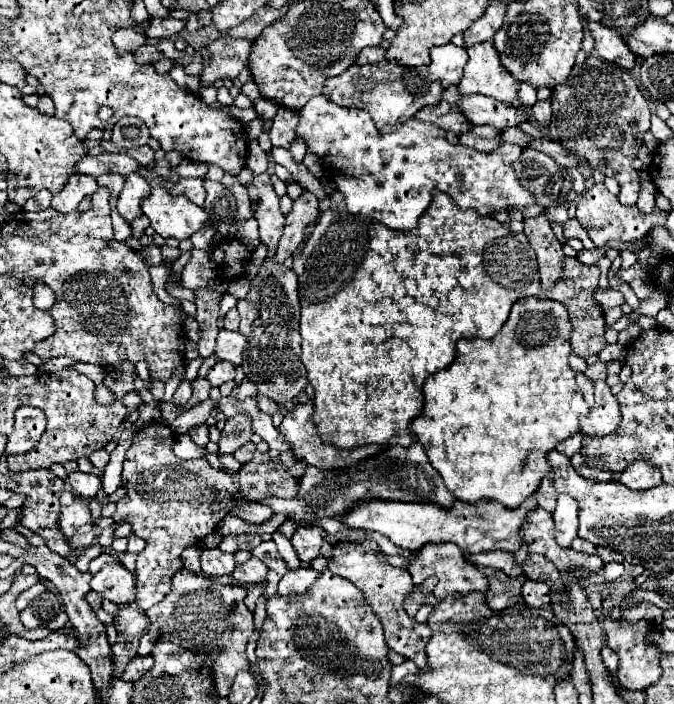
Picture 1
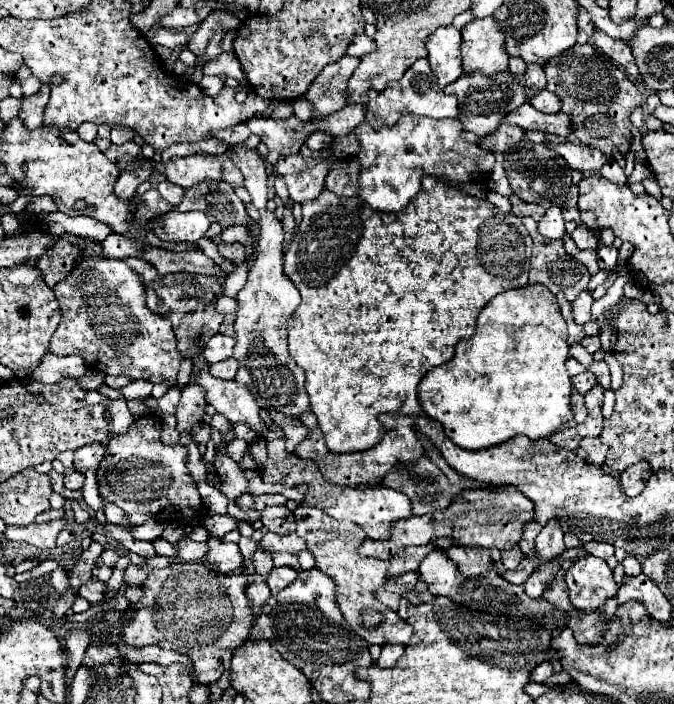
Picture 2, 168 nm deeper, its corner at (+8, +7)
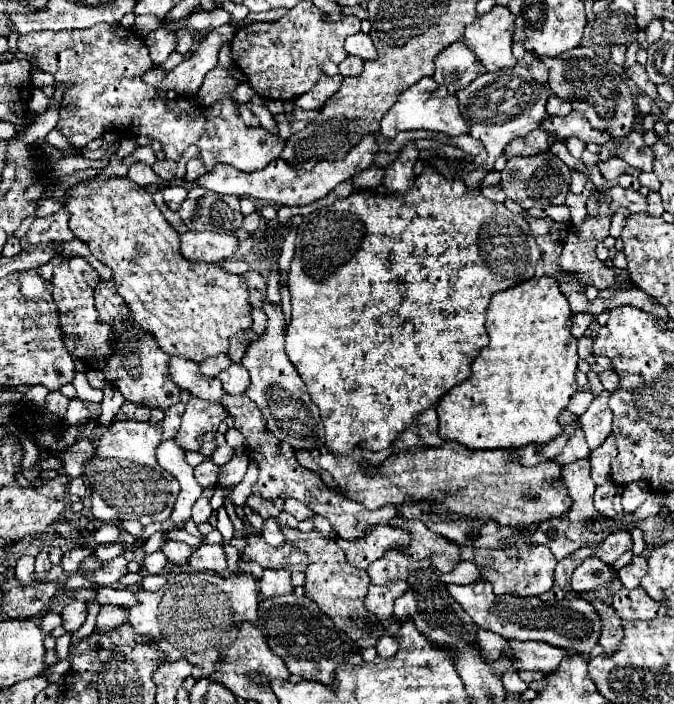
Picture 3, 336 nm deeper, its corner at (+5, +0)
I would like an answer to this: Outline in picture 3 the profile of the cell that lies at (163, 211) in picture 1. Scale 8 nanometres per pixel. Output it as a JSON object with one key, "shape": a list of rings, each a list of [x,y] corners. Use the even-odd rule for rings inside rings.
{"shape":[[[185,231],[179,235],[181,253],[191,261],[215,263],[219,259],[231,257],[237,249],[237,237],[231,233],[213,231]]]}

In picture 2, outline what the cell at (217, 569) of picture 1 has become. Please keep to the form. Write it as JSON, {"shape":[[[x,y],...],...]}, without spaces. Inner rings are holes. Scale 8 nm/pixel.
{"shape":[[[182,538],[176,544],[176,558],[184,560],[184,562],[202,560],[204,554],[206,554],[206,544],[204,542],[192,542],[190,538]]]}

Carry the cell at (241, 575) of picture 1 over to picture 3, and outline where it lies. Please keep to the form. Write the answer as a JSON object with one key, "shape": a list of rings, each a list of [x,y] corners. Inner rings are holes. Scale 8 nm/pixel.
{"shape":[[[201,545],[193,551],[189,565],[197,571],[213,571],[219,575],[227,575],[227,555],[223,551],[223,545]]]}

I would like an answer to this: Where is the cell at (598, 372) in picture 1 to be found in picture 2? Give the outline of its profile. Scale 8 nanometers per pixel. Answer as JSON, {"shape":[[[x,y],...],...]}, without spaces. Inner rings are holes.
{"shape":[[[582,372],[582,374],[572,376],[572,384],[574,384],[574,388],[576,388],[580,394],[586,394],[586,392],[590,392],[590,390],[596,386],[596,378],[594,378],[594,374],[590,374],[590,372]]]}

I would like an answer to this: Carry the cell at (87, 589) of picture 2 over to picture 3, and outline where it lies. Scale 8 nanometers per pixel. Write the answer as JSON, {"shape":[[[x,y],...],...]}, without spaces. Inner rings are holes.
{"shape":[[[71,601],[61,615],[65,631],[77,631],[87,619],[87,605],[83,601]]]}

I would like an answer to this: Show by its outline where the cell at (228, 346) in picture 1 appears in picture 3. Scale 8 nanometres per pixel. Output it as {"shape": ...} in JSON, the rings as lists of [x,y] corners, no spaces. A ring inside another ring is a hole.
{"shape":[[[215,355],[215,357],[209,357],[205,359],[199,367],[203,371],[203,375],[209,375],[209,377],[217,377],[223,369],[227,369],[231,365],[231,357],[229,355]]]}

